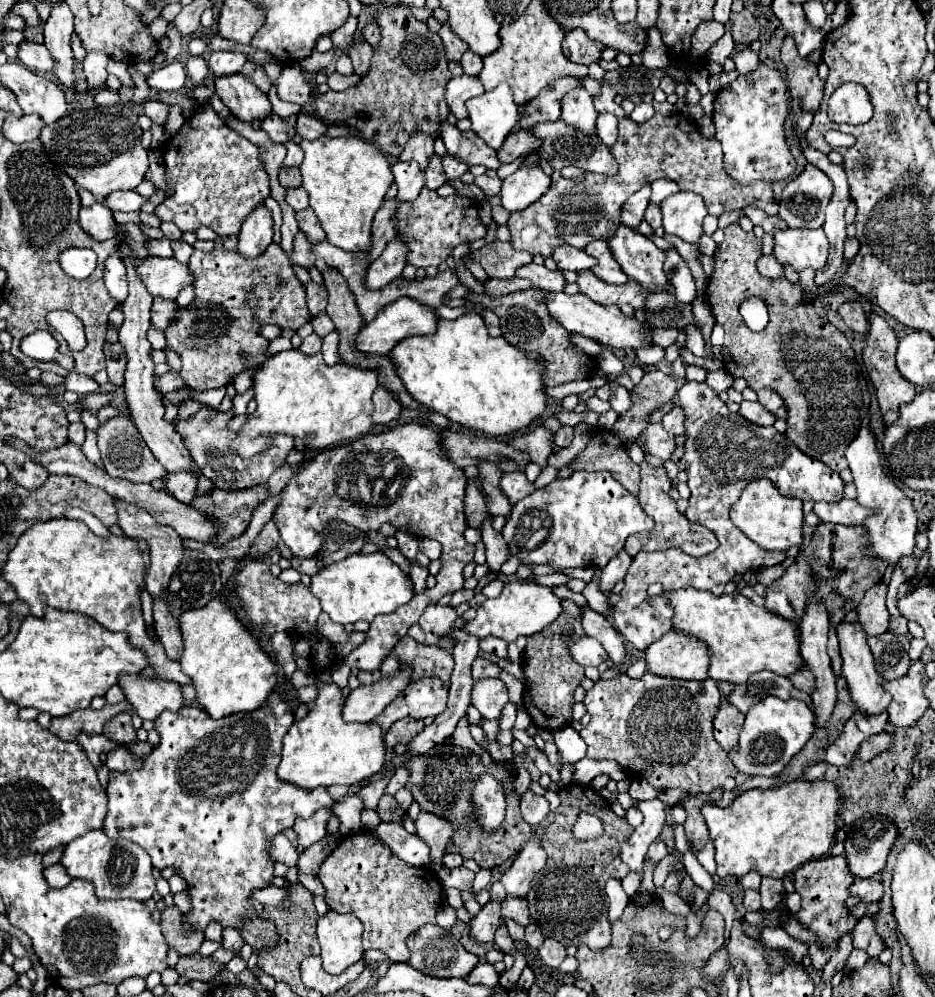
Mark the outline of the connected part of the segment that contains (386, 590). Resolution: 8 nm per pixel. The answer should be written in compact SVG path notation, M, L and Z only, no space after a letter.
M354 553L344 561L322 567L316 575L312 575L310 591L320 599L322 611L326 611L330 619L340 625L356 621L370 623L376 615L394 613L400 605L406 605L412 599L410 579L384 553Z

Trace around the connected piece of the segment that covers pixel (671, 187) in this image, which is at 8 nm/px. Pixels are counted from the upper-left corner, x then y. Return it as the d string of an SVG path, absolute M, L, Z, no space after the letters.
M656 179L652 181L652 197L650 197L650 203L654 205L660 205L668 195L674 195L678 193L678 185L670 179Z

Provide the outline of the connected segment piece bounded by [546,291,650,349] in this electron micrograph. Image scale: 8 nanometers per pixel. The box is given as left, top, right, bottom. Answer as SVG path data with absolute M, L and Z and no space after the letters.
M554 291L548 293L546 305L548 305L550 317L556 319L560 325L564 325L568 331L582 333L594 341L600 341L602 345L612 345L618 349L626 349L626 347L638 349L638 347L650 345L650 327L644 323L638 323L636 319L626 317L616 305L604 307L604 305L598 305L592 299L584 297L582 293L566 295L566 293L554 293Z

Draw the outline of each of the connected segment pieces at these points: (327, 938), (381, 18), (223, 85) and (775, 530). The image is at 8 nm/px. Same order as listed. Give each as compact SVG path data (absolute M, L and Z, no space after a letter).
M328 911L318 919L318 941L322 945L322 967L330 975L342 973L346 967L362 959L362 925L352 915Z
M396 5L392 9L378 9L376 21L382 39L374 49L370 71L360 77L358 85L346 91L318 95L316 111L324 123L352 125L366 141L380 147L382 153L398 157L412 133L428 133L432 139L440 137L442 123L450 113L444 101L444 85L452 75L438 33L430 33L426 23L416 21L406 7Z
M236 73L232 77L216 77L216 95L224 101L224 105L230 109L230 113L240 121L256 121L264 119L272 113L272 103L248 81L242 73Z
M758 479L744 487L742 497L730 509L730 519L746 537L750 537L756 545L760 545L766 551L788 551L794 545L802 545L804 539L802 501L780 495L768 479Z

